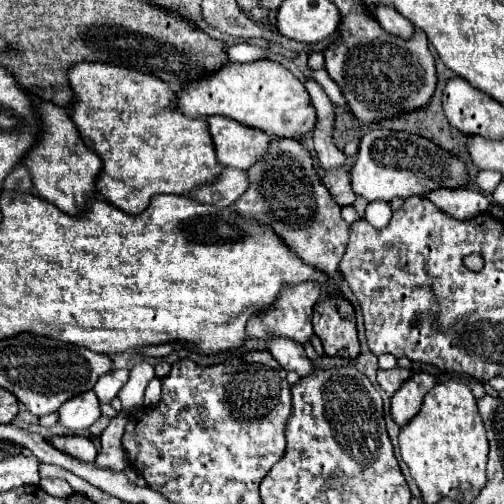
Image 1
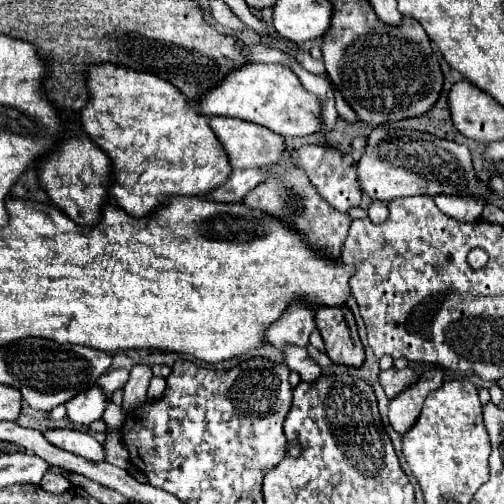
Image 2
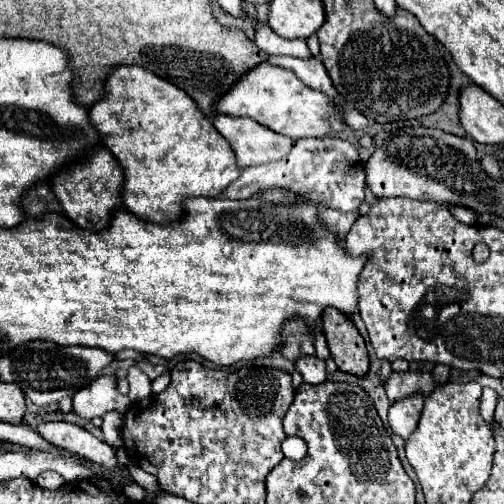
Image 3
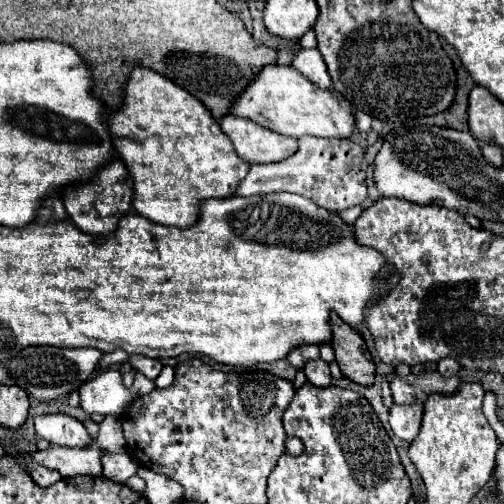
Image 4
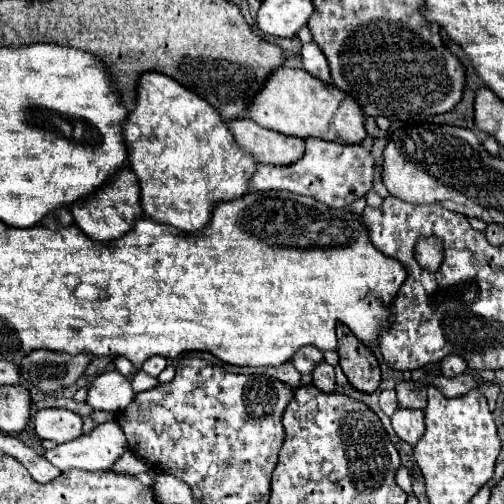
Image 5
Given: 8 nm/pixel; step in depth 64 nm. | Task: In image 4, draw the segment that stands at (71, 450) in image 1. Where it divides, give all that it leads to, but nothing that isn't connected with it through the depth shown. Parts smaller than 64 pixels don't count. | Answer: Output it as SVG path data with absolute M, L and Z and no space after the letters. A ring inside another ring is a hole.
M48 414L48 416L38 416L34 424L36 424L36 434L48 440L52 446L86 448L88 444L92 444L92 436L76 418L64 414ZM104 452L104 456L100 456L102 462L102 476L106 480L111 480L116 483L124 484L130 476L136 474L138 464L124 452L124 454L112 454L112 452Z

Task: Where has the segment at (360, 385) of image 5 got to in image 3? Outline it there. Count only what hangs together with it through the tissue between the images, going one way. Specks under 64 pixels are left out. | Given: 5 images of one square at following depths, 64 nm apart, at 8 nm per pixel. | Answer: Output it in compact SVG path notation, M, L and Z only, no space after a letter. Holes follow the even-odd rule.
M336 308L322 312L322 332L326 336L330 354L342 372L364 376L368 372L366 344L356 330L352 318Z

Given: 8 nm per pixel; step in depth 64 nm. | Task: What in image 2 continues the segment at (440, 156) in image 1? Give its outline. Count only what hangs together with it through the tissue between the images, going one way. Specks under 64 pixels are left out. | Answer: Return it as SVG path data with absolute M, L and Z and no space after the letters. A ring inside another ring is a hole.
M382 126L374 128L368 134L368 144L356 166L356 174L360 190L372 200L378 198L384 202L420 194L460 194L486 198L490 192L490 186L480 182L472 168L468 146L440 140L418 130L388 130Z

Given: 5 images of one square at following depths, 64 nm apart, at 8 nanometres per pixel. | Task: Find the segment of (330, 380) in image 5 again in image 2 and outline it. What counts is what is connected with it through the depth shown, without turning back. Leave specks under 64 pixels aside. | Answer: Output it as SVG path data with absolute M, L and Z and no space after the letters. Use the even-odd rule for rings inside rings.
M288 344L288 348L282 348L282 358L284 358L284 364L292 372L298 372L300 378L306 382L316 380L316 376L322 374L320 366L308 356L306 348L292 348L292 344Z

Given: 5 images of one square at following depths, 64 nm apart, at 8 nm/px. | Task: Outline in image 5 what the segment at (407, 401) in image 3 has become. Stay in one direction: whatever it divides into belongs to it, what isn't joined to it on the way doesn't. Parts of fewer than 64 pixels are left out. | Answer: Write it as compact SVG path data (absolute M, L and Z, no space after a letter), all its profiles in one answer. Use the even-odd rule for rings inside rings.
M398 408L394 412L392 420L392 428L394 432L408 444L416 444L420 440L420 436L424 434L424 412L422 410L414 410L414 408Z

